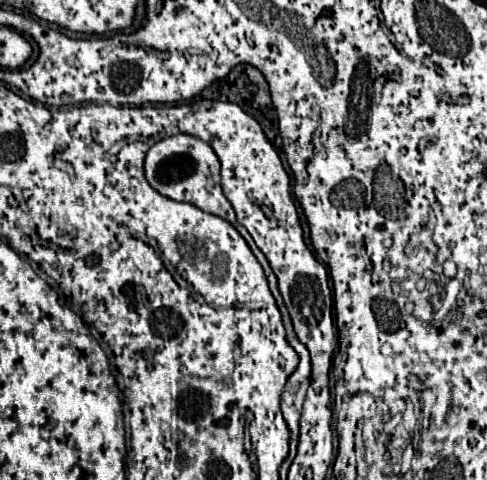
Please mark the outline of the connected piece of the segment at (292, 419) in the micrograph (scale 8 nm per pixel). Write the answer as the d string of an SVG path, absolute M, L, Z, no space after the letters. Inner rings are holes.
M285 323L285 333L287 333L289 345L299 355L299 365L295 367L295 371L287 379L287 385L283 389L283 401L281 401L281 413L283 413L283 419L289 427L289 447L291 447L291 453L293 453L295 445L297 445L301 405L303 405L303 397L305 397L305 391L307 391L307 385L309 385L311 363L309 363L309 351L297 341L291 323Z

